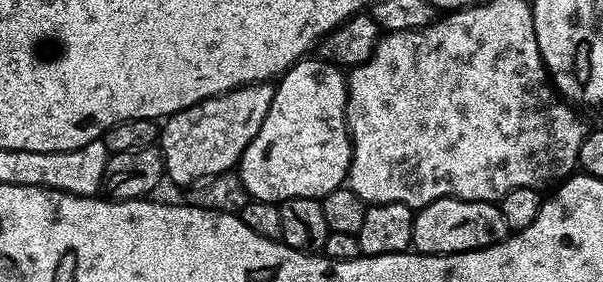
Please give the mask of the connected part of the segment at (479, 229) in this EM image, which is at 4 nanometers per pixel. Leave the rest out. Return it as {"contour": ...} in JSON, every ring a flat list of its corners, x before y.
{"contour":[[455,196,426,204,414,214,413,247,427,256,447,256,453,252,471,252,506,239,508,229,497,203,489,200,457,200]]}

